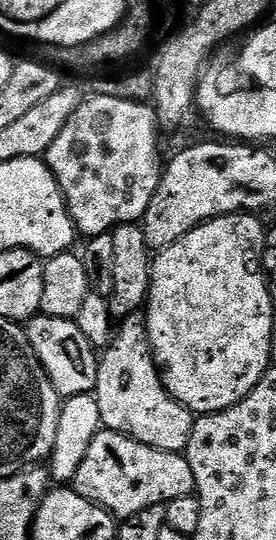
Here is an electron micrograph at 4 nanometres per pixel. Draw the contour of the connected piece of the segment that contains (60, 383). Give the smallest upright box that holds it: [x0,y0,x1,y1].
[27,314,99,398]

